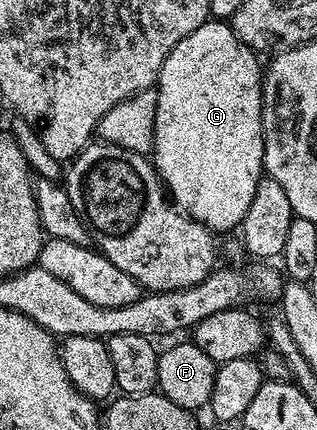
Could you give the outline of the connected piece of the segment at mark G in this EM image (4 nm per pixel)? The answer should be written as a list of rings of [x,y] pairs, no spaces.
[[[206,21],[195,29],[163,61],[157,75],[157,108],[151,162],[167,188],[170,200],[210,231],[220,233],[240,228],[251,197],[263,177],[265,146],[261,132],[261,81],[263,63],[225,21]]]

